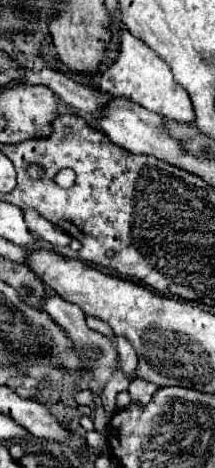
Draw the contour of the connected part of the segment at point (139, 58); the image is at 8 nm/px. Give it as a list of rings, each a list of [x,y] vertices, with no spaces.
[[[126,28],[120,30],[118,58],[98,76],[98,86],[114,96],[126,96],[156,114],[164,114],[180,122],[194,122],[190,96],[188,92],[184,92],[184,88],[180,88],[180,84],[174,82],[172,70],[168,68],[166,60],[160,60],[160,56],[156,56],[156,52],[148,48],[148,44],[142,44],[142,40],[132,36]]]

